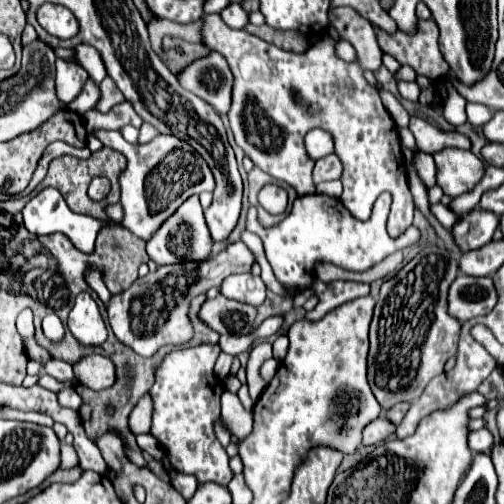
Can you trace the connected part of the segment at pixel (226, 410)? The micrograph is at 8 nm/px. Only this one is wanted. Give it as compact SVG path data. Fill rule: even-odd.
M224 391L221 395L220 404L222 423L224 423L226 431L236 439L248 437L252 431L252 413L248 413L242 407L238 395Z

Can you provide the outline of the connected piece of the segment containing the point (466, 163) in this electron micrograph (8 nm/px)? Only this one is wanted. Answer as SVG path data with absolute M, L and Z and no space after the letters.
M444 149L432 155L436 163L436 185L444 195L458 197L472 189L484 173L484 163L468 149Z

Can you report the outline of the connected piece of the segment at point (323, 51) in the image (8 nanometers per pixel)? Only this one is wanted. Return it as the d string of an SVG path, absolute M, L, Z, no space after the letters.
M334 7L328 11L328 19L330 19L330 27L338 31L338 37L354 45L356 49L354 63L346 63L334 55L334 39L330 35L322 35L318 43L306 49L304 53L292 53L276 45L270 45L242 29L230 29L226 23L222 23L219 14L202 15L202 43L210 51L222 53L230 65L230 71L234 75L234 85L232 85L232 105L228 111L228 121L238 147L244 149L244 153L252 159L252 163L264 173L272 175L274 179L284 181L290 187L298 189L296 191L298 195L310 195L316 189L312 183L312 161L310 157L306 157L302 139L314 127L328 131L334 137L334 153L338 155L344 167L340 177L344 185L344 193L340 201L356 219L366 221L372 213L372 205L378 199L378 195L388 191L392 195L388 235L394 239L400 237L412 225L414 201L408 189L408 171L400 151L400 137L396 125L390 113L386 111L386 107L382 105L378 91L370 87L368 81L364 79L364 71L374 71L376 67L382 67L382 49L376 41L376 33L372 25L354 9Z

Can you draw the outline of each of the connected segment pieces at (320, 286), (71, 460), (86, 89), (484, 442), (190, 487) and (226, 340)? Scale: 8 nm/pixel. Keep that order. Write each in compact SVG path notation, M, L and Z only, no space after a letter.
M316 279L312 283L312 291L318 297L318 305L306 315L306 319L318 321L328 311L340 307L342 303L348 303L348 301L354 301L358 297L368 295L370 293L370 285L356 283L356 281L332 281L332 283L324 283L324 281Z
M60 445L60 469L72 469L78 465L78 455L72 445Z
M88 77L86 83L84 83L84 87L82 87L82 91L78 93L78 97L72 103L68 103L68 109L74 111L74 113L78 113L78 115L84 115L86 111L90 111L90 109L96 107L98 99L100 99L100 85L96 85Z
M478 429L468 435L468 447L472 453L490 453L492 433L488 429Z
M170 471L170 483L172 483L172 487L174 487L186 501L192 499L192 495L194 495L194 491L196 491L196 487L198 487L198 481L194 481L194 477L182 475L182 473L174 473L174 471Z
M250 333L250 335L242 335L242 337L220 337L220 341L218 341L218 345L220 345L220 349L222 351L226 351L226 353L230 353L230 355L238 355L238 353L242 353L242 351L248 351L250 347L252 347L252 341L254 341L254 333Z

